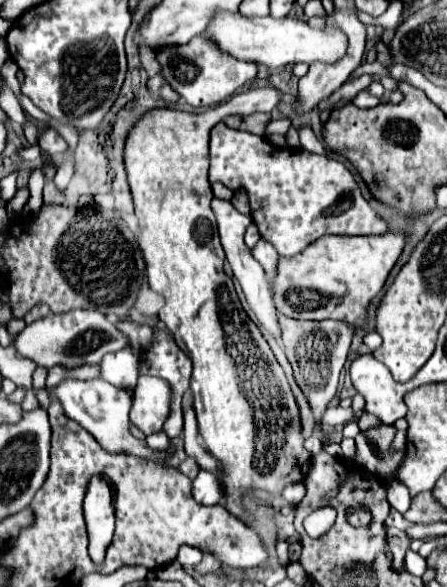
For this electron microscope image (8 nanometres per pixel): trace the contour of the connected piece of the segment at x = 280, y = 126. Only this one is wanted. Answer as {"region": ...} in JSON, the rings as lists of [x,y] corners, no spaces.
{"region":[[[283,117],[283,119],[271,119],[269,123],[267,123],[267,127],[265,127],[265,135],[269,137],[269,135],[285,135],[287,133],[287,129],[291,127],[291,121],[287,119],[287,117]]]}

